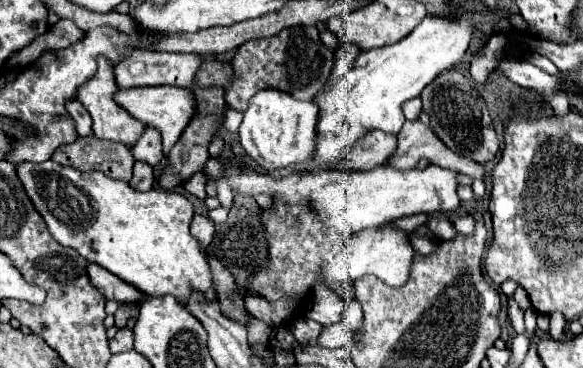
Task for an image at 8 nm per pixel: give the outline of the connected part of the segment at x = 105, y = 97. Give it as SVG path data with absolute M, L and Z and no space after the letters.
M99 56L97 60L99 68L95 72L93 78L89 78L89 82L85 82L79 90L77 90L77 98L81 100L81 104L87 108L87 112L91 114L93 118L93 134L97 138L107 138L107 140L117 140L117 142L123 142L125 146L133 146L133 142L137 142L139 134L145 130L145 124L143 122L137 122L133 120L133 116L129 112L125 112L125 108L121 108L113 96L115 92L119 90L117 88L117 82L115 82L115 76L113 76L113 68L109 64L109 60L105 56Z

